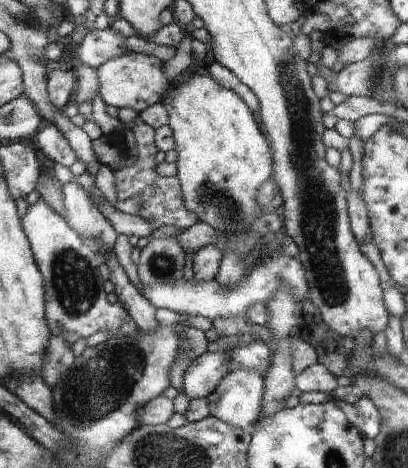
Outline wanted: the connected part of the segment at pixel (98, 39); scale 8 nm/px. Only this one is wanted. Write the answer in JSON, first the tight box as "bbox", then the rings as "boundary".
{"bbox":[76,29,124,69],"boundary":[[[96,29],[87,32],[82,43],[76,47],[78,58],[83,65],[97,69],[104,65],[108,58],[122,55],[124,39],[116,32],[108,29]]]}

